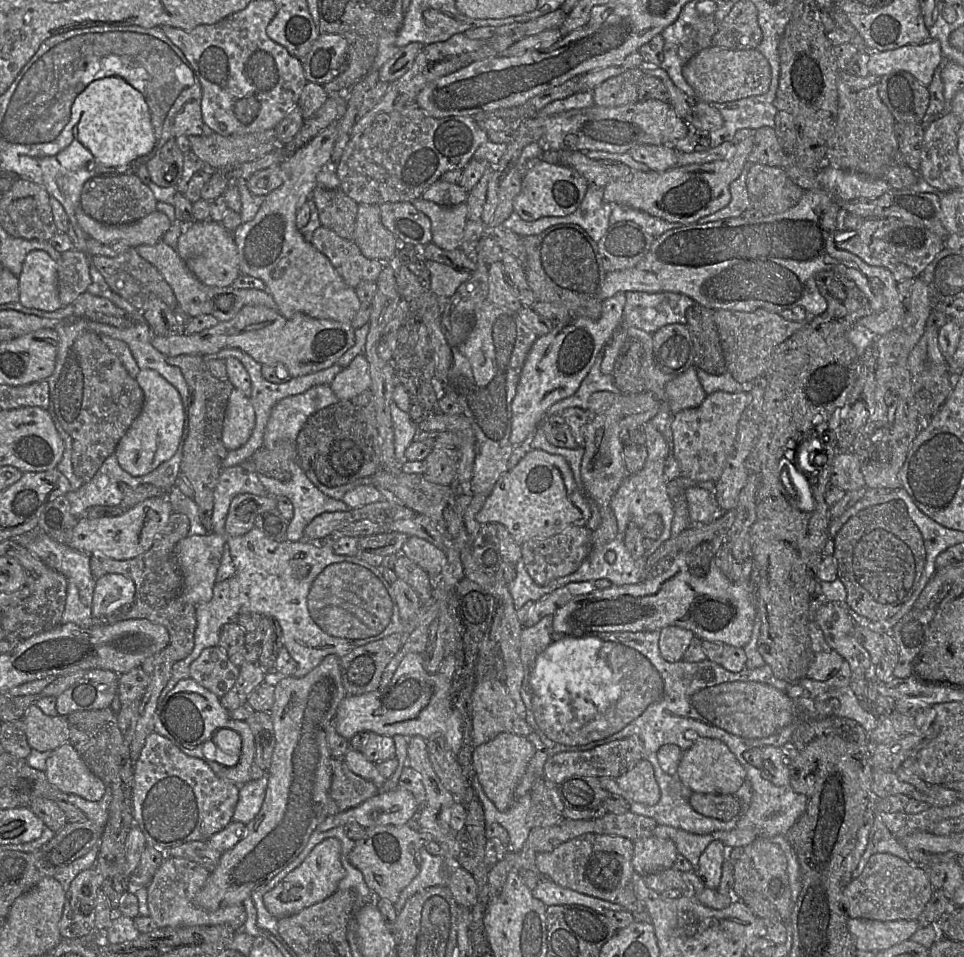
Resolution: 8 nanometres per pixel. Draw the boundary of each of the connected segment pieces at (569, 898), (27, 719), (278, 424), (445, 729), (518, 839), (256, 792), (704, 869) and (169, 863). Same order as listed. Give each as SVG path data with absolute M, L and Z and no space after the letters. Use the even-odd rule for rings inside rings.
M546 876L541 877L537 886L532 890L532 894L535 898L541 900L547 907L561 904L581 904L603 914L626 910L622 905L562 887Z
M32 704L23 716L27 742L39 752L53 751L69 742L70 733L66 716L48 716Z
M318 385L306 392L288 396L273 408L267 422L263 446L269 449L283 440L296 442L307 420L320 410L340 400L329 385Z
M408 653L397 667L390 683L384 688L378 688L373 692L363 695L346 695L340 702L334 723L339 735L350 741L356 734L362 732L374 732L382 736L394 737L403 735L406 737L421 736L425 740L431 737L442 736L448 748L454 755L458 755L463 742L462 720L451 700L452 681L439 673L430 674L423 667L422 656L419 653Z
M476 775L470 779L470 782L476 797L483 806L486 824L497 822L503 826L509 834L507 850L520 851L532 830L527 824L527 815L531 806L531 793L516 797L508 810L499 811L484 792Z
M268 773L258 780L251 780L239 788L233 822L249 823L260 811L268 785Z
M715 840L707 846L701 855L697 873L702 877L706 887L717 888L719 886L723 872L723 864L725 860L728 860L728 851L730 851L730 848L735 847L727 847L723 842Z
M164 857L147 886L149 914L158 928L228 925L235 930L243 930L247 915L242 904L216 911L206 911L195 905L195 898L209 875L209 871L195 862L184 858Z

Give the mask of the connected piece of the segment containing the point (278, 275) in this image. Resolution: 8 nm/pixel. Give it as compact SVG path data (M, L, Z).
M337 123L329 125L307 144L280 164L283 183L267 194L255 217L233 231L239 255L241 274L262 280L274 299L279 313L285 317L305 314L312 318L351 323L360 309L355 288L349 286L319 252L307 242L296 226L296 214L312 196L317 174L330 164L338 135Z

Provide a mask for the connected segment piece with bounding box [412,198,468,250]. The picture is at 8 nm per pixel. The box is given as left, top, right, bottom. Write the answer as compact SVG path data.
M419 198L412 203L431 220L433 243L445 250L459 249L467 222L466 202L442 206Z

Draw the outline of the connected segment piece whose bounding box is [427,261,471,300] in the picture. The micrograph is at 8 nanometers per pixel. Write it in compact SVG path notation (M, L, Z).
M427 261L433 292L442 300L451 298L458 287L467 281L471 273L457 271L445 264Z

